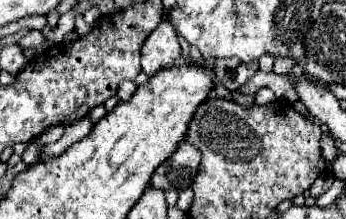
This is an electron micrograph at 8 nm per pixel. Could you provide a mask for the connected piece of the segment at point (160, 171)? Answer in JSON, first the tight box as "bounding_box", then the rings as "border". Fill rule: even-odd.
{"bounding_box":[149,141,199,191],"border":[[[181,141],[177,151],[153,171],[149,185],[163,191],[187,189],[199,171],[199,159],[199,151],[189,143]]]}

